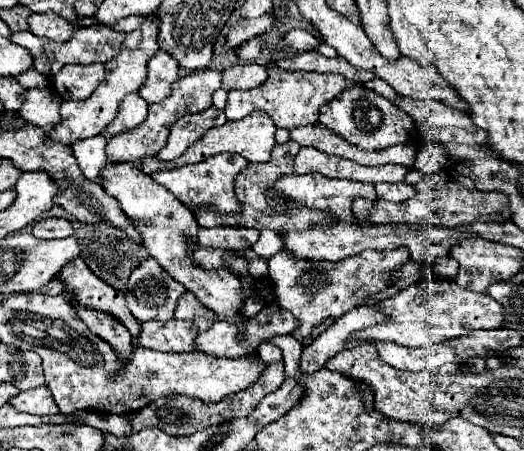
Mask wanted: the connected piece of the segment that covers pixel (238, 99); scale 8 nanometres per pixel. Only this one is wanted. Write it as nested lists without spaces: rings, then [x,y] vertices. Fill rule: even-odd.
[[[272,64],[268,66],[268,80],[252,90],[230,90],[226,100],[226,118],[228,120],[242,120],[254,110],[266,112],[278,128],[298,128],[316,124],[316,114],[324,102],[330,102],[346,88],[346,80],[340,74],[320,74],[320,72],[286,72],[278,70]]]

